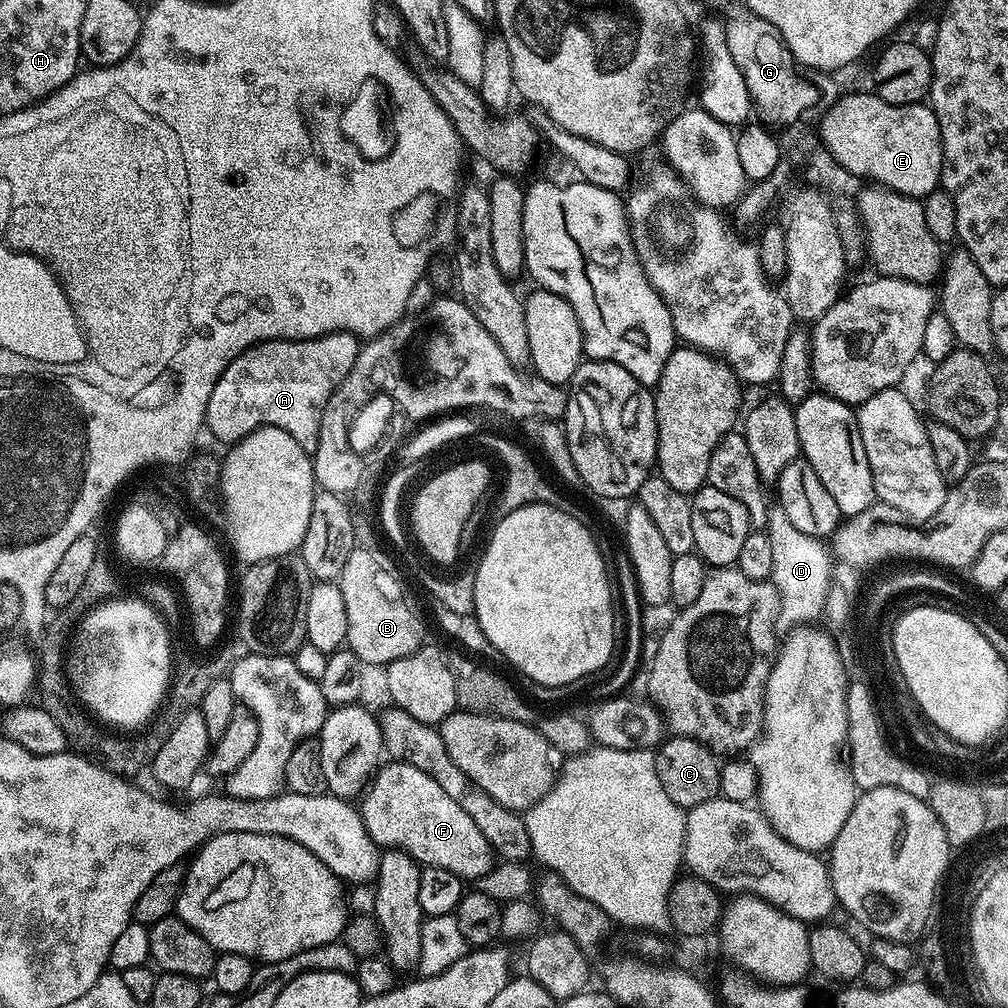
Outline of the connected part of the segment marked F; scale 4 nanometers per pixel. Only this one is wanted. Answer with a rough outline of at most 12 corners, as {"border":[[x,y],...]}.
{"border":[[385,763],[358,807],[381,849],[466,882],[494,867],[430,774]]}

